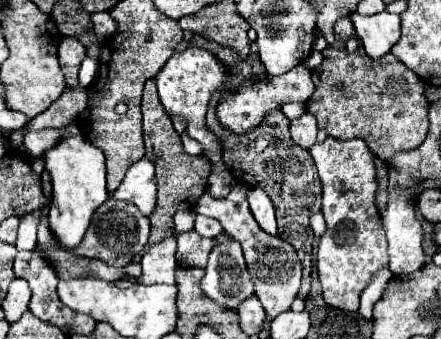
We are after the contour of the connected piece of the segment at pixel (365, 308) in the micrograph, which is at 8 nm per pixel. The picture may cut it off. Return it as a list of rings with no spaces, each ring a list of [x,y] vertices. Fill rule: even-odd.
[[[381,269],[375,273],[371,285],[365,287],[365,291],[361,293],[361,307],[359,307],[359,315],[363,319],[371,319],[371,311],[373,311],[373,303],[383,295],[387,281],[393,277],[393,273],[389,269]]]

